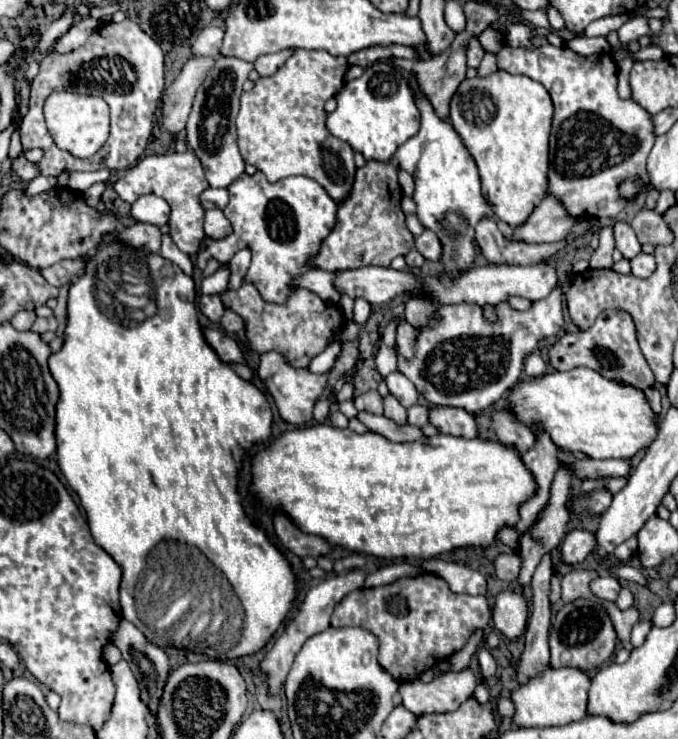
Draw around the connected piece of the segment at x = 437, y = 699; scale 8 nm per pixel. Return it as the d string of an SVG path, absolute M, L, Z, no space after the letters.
M467 667L463 671L443 673L429 683L413 681L399 685L399 699L405 709L415 715L449 713L455 711L477 687L477 671Z

